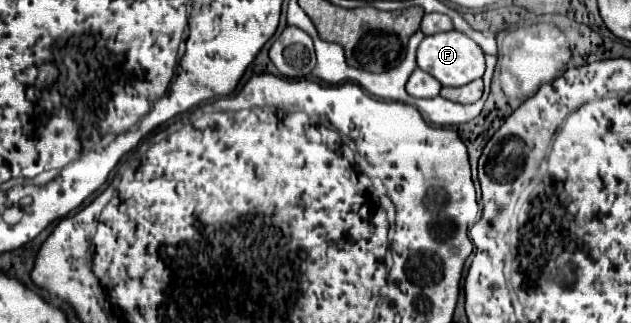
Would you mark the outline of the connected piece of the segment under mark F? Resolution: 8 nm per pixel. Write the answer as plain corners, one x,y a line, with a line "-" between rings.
457,30
425,36
417,50
417,64
421,70
437,78
443,86
463,86
485,74
485,54
481,46
477,46
469,36

